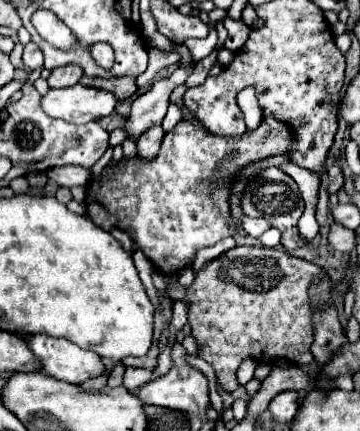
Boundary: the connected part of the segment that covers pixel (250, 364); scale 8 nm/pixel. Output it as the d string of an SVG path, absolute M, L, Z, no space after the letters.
M246 357L242 363L240 363L240 367L238 367L238 383L240 385L246 385L250 379L252 379L252 373L254 373L254 369L256 369L256 365L258 365L258 361L254 359L254 357Z

